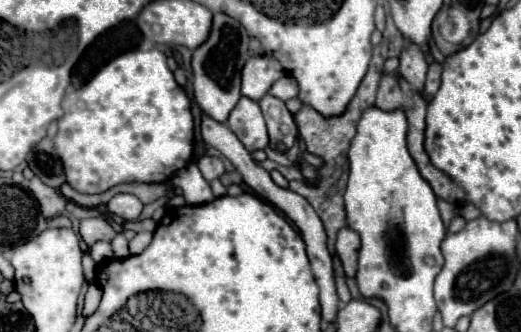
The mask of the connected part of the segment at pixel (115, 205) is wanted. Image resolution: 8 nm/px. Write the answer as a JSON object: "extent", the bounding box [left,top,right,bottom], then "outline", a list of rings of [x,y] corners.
{"extent":[108,193,142,221],"outline":[[[120,193],[120,195],[116,195],[116,197],[110,199],[108,209],[110,209],[114,215],[122,217],[124,221],[136,221],[136,219],[140,217],[140,213],[142,213],[142,203],[140,203],[134,195]]]}

